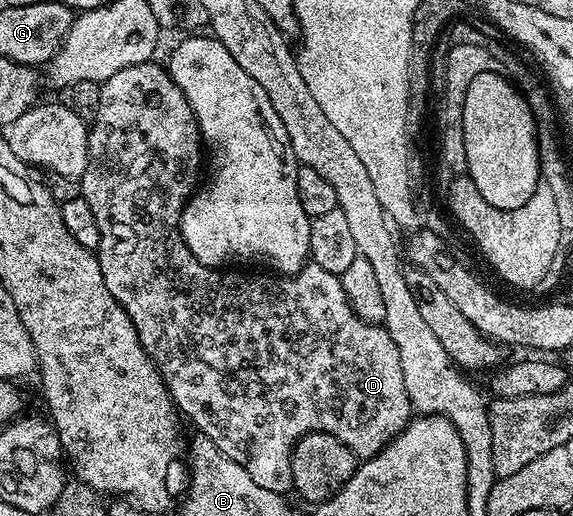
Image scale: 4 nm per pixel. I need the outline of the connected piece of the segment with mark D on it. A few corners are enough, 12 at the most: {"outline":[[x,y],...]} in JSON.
{"outline":[[163,64],[100,85],[80,192],[172,404],[266,491],[413,420],[337,274],[180,238],[200,124]]}

